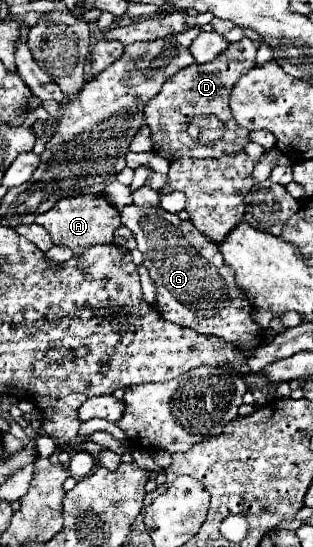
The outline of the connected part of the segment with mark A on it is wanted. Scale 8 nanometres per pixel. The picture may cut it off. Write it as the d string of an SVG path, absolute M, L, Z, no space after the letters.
M77 195L57 201L49 211L37 215L37 225L45 227L55 245L67 245L75 255L81 255L95 243L113 243L113 231L121 225L119 211L103 195Z

